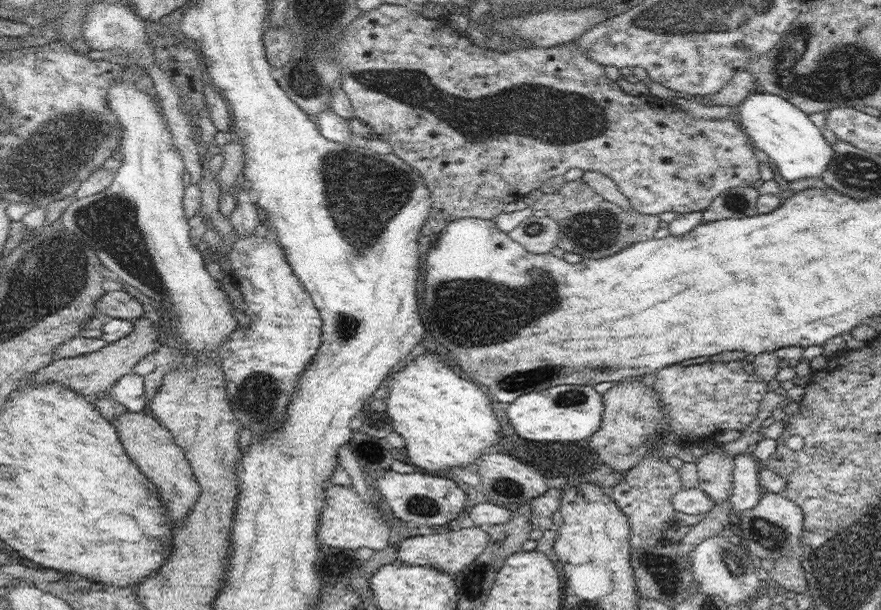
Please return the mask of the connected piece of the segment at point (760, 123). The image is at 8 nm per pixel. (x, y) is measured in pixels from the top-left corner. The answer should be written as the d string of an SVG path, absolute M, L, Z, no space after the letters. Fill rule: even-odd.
M757 90L745 98L739 110L742 130L748 133L754 146L762 150L765 158L776 164L785 180L794 182L800 178L822 178L834 158L834 149L822 135L823 129L814 126L800 108L780 96Z

